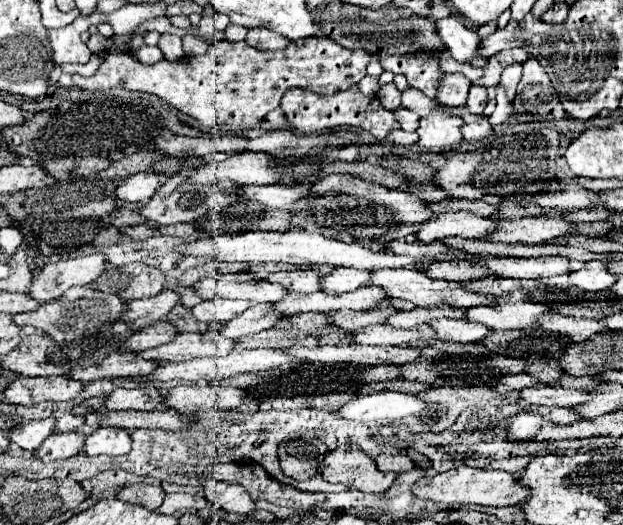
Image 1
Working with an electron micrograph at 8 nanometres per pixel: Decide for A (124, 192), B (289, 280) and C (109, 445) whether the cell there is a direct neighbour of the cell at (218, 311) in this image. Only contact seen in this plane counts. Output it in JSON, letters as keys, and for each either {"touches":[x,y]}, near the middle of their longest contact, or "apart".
{"A":"apart","B":"apart","C":"apart"}

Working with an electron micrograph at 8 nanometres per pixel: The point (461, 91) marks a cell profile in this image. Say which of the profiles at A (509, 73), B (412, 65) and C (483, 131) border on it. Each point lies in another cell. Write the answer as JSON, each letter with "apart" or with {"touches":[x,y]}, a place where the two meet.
{"A":"apart","B":{"touches":[440,86]},"C":"apart"}

